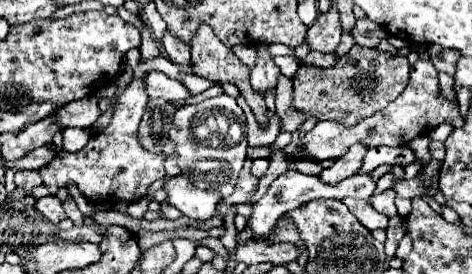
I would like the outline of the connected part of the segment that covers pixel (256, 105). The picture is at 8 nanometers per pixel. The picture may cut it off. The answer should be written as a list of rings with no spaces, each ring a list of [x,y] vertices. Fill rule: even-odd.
[[[199,25],[199,29],[195,31],[193,39],[191,39],[191,73],[197,75],[197,77],[203,77],[203,79],[209,79],[209,81],[231,81],[237,85],[237,89],[241,91],[241,95],[245,97],[245,101],[249,103],[257,123],[261,129],[267,129],[267,107],[265,107],[265,101],[263,101],[263,95],[259,91],[255,91],[249,83],[249,67],[245,63],[241,63],[231,49],[227,49],[213,33],[213,29],[209,25]]]

